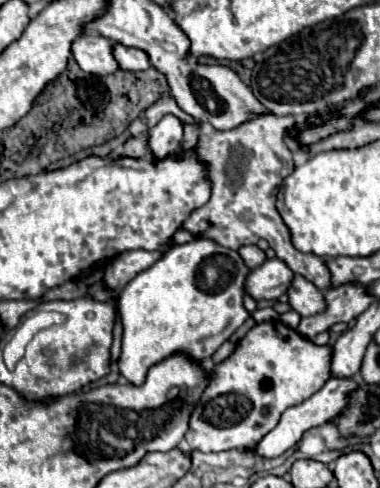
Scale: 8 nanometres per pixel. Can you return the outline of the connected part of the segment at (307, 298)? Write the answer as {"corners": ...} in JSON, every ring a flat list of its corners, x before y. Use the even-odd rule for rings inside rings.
{"corners":[[298,274,294,276,292,286,288,288,288,298,290,298,290,306,300,316,314,316,326,310,324,294,314,284,310,284,306,278]]}

